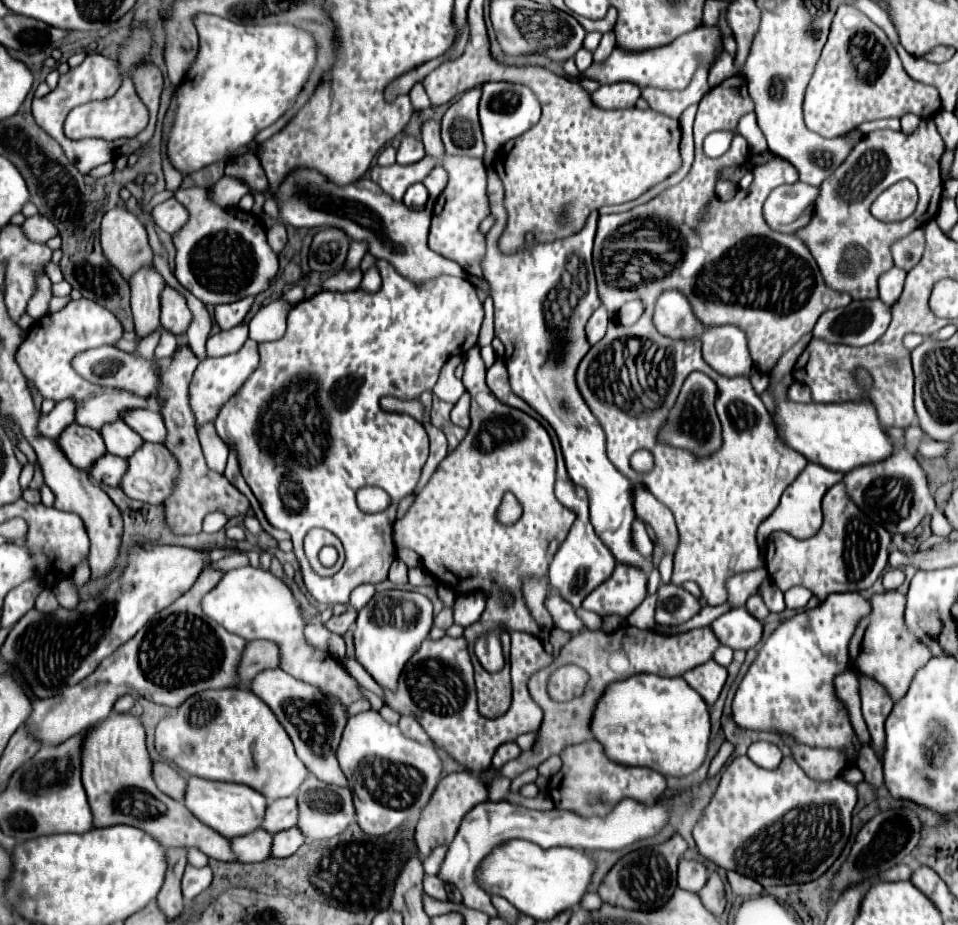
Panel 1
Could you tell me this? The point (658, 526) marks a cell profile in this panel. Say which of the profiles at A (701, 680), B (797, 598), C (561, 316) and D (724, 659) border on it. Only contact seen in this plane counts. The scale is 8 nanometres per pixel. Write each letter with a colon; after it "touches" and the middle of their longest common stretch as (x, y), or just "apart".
A: apart
B: apart
C: touches (634, 510)
D: apart

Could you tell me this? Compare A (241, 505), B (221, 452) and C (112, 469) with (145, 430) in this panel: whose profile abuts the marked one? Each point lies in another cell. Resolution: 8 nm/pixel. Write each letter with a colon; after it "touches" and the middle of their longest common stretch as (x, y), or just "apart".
A: touches (163, 422)
B: apart
C: apart

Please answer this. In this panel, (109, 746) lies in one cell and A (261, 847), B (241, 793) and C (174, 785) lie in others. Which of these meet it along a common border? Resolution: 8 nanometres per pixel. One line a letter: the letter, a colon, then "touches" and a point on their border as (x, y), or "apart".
A: touches (231, 849)
B: touches (203, 821)
C: touches (158, 787)

